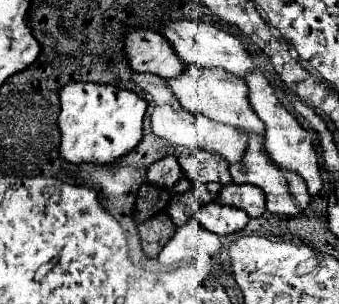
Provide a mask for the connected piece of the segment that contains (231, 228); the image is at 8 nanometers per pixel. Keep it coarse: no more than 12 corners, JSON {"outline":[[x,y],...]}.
{"outline":[[206,205],[198,221],[216,235],[232,235],[246,227],[240,209]]}

